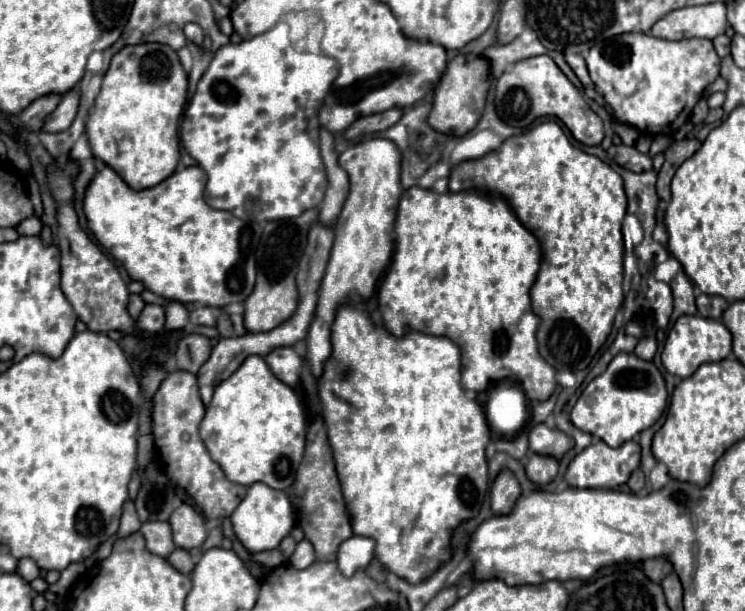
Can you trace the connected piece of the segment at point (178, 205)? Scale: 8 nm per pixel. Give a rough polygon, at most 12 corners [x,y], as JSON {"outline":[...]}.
{"outline":[[110,166],[88,228],[150,292],[254,290],[262,228],[204,202],[188,166],[132,190]]}

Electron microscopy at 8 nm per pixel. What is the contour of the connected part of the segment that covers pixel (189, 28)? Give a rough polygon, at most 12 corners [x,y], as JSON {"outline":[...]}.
{"outline":[[186,24],[184,34],[196,46],[202,46],[204,32],[198,24]]}

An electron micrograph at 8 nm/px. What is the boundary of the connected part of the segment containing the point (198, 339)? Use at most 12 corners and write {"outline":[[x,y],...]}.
{"outline":[[186,334],[174,358],[180,370],[196,374],[212,344],[202,334]]}

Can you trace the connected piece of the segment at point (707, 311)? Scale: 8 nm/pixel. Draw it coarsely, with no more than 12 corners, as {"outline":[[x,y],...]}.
{"outline":[[700,294],[696,298],[698,314],[720,318],[728,302],[722,296]]}

